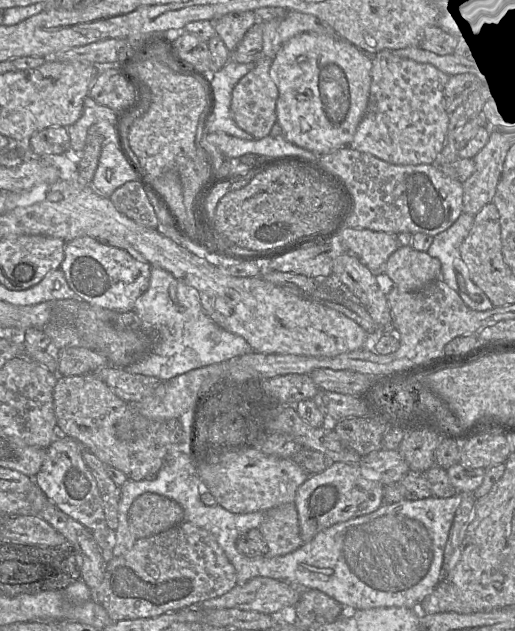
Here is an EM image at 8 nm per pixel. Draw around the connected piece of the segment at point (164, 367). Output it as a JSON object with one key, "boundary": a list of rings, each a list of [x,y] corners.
{"boundary":[[[151,266],[149,288],[136,300],[133,311],[138,317],[139,328],[155,330],[158,332],[159,338],[156,346],[148,355],[126,368],[132,373],[167,381],[191,370],[219,364],[253,352],[244,338],[226,331],[213,321],[204,311],[199,293],[195,288],[178,281],[171,273],[155,266]]]}

